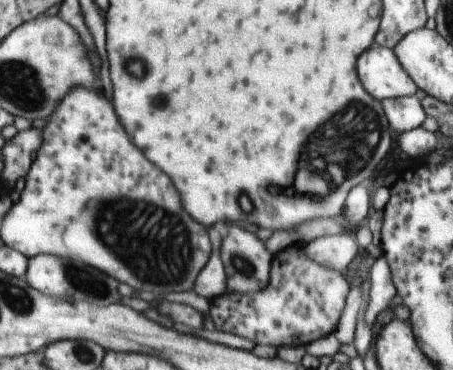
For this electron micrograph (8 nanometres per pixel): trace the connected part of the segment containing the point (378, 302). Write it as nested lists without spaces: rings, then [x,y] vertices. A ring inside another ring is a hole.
[[[383,255],[377,257],[369,270],[369,289],[367,289],[367,303],[363,311],[363,319],[368,328],[373,325],[375,315],[381,313],[389,307],[391,297],[395,295],[391,275],[389,275],[389,265]]]

